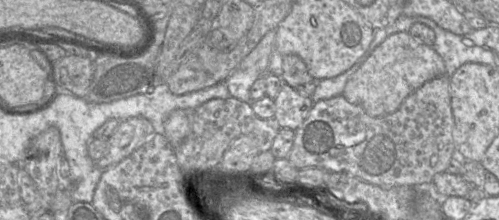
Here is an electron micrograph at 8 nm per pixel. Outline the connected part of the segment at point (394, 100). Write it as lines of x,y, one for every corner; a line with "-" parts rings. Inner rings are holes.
398,32
378,45
360,68
348,79
342,95
372,117
395,112
413,91
424,83
445,75
443,59
432,46
425,45
409,32

